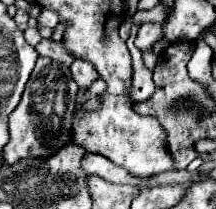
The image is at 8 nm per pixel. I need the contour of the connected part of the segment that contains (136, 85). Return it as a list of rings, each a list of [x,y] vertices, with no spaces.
[[[133,24],[131,36],[127,40],[127,48],[129,48],[131,60],[133,60],[133,78],[131,78],[131,86],[129,86],[131,92],[129,94],[135,100],[147,100],[155,92],[155,86],[153,86],[153,72],[149,68],[145,68],[145,64],[141,60],[141,50],[135,48],[135,44],[133,44],[137,30],[139,30],[139,24]]]

